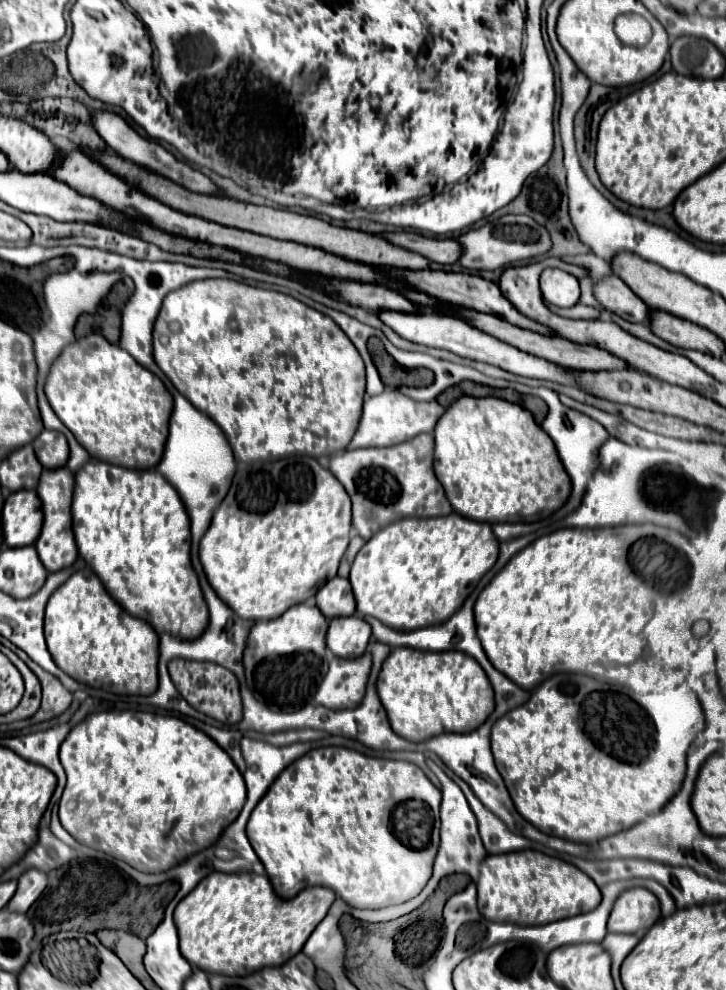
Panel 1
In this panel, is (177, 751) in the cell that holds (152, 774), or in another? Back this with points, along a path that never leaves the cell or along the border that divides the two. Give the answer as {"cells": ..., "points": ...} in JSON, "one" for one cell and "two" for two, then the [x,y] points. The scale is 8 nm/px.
{"cells":"one","points":[[164,761]]}

